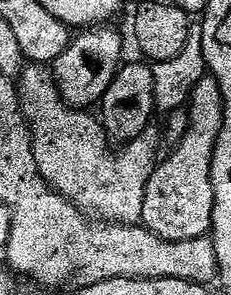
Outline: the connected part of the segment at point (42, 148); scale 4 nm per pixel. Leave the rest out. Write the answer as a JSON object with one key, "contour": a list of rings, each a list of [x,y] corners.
{"contour":[[[40,63],[23,66],[16,86],[26,122],[30,124],[30,135],[34,138],[38,172],[51,188],[99,220],[137,224],[144,213],[148,181],[160,162],[158,135],[154,129],[147,129],[140,137],[119,146],[119,151],[113,151],[112,140],[102,127],[101,118],[81,107],[68,106],[49,66]]]}

